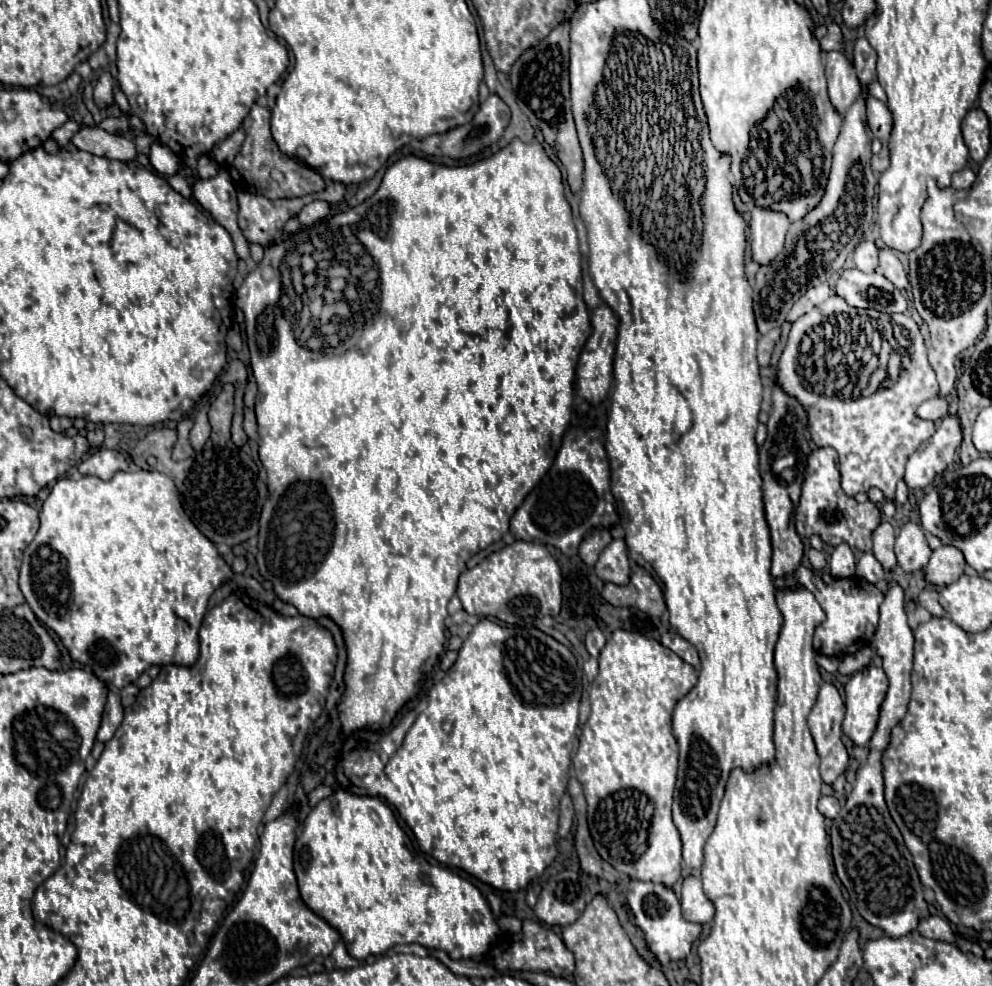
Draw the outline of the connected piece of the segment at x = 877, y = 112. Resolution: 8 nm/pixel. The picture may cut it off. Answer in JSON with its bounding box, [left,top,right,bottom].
[865,94,891,140]

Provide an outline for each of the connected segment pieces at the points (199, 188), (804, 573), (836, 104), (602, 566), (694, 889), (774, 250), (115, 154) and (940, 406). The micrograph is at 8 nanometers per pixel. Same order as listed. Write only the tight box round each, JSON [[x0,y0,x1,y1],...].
[[191,170,249,260],[775,566,883,656],[825,52,861,116],[595,540,629,586],[681,876,713,924],[751,208,789,266],[71,128,137,162],[917,398,947,422]]

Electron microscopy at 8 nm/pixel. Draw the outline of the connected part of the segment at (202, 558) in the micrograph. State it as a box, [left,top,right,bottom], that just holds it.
[19,470,247,688]

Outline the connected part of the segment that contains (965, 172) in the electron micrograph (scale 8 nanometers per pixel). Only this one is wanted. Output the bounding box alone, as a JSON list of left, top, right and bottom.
[953,168,975,190]

